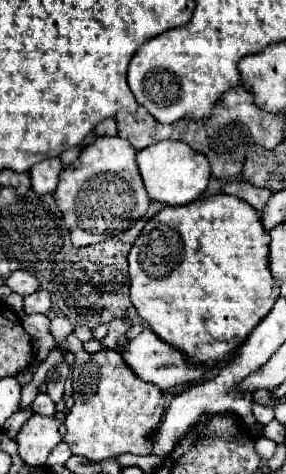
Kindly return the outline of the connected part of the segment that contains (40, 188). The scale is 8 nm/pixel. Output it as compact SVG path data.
M48 158L48 160L42 160L42 162L34 164L28 170L32 192L36 192L38 196L52 194L56 190L56 182L58 182L60 172L62 172L60 158Z

